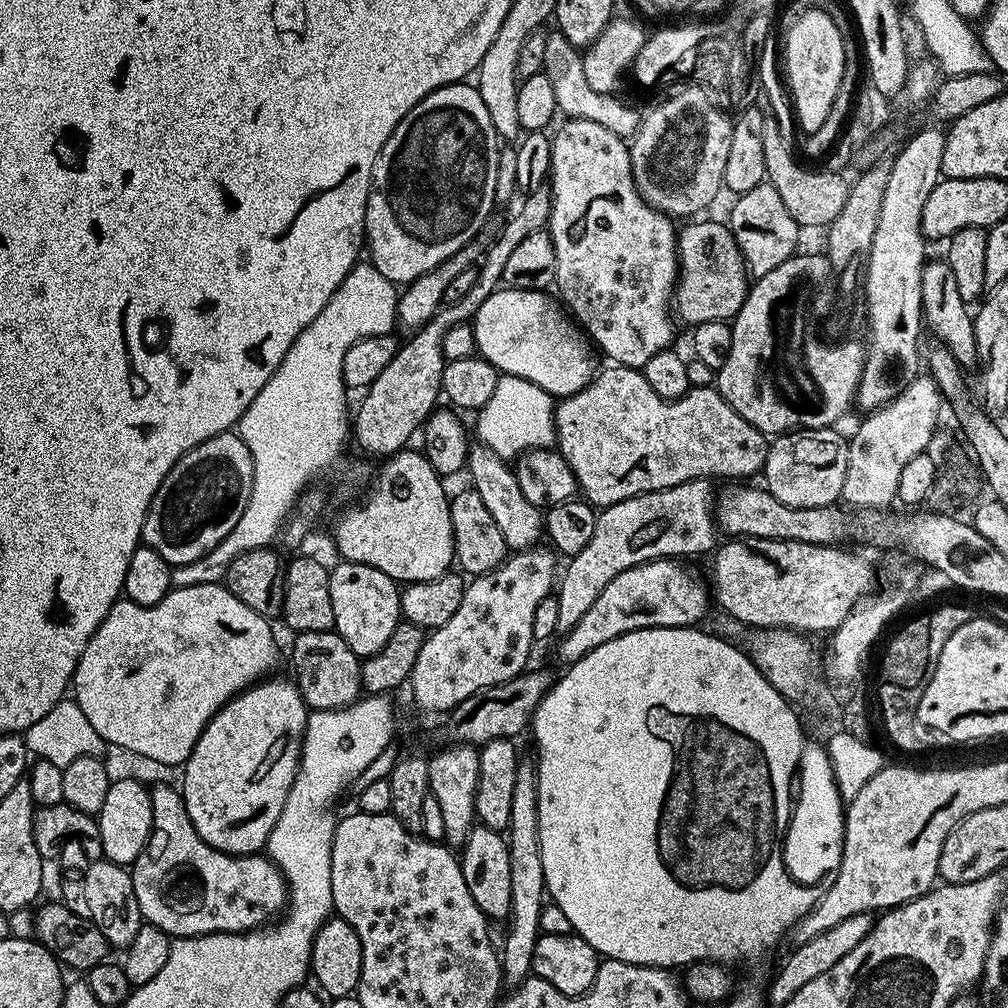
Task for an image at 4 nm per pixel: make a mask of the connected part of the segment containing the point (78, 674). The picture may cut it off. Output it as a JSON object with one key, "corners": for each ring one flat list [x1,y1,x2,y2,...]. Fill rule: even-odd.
{"corners":[[223,583,173,588,166,594,166,598,162,598,162,602,154,606,138,606,133,600,121,598,112,605,96,633,90,638,90,642,86,642,86,650,82,650,78,658,78,666,70,685,71,691,73,693,76,691,74,693,76,705,82,710,82,714,86,714,90,726,98,730,105,745,124,746,137,754,154,758,157,762,173,766,183,765,184,761,190,758,202,730,212,721,219,708,224,707,235,696,239,696,245,688,263,681,269,675,267,672,275,666,276,636,268,624,271,624,269,617,259,616,254,610,250,610,250,606,246,606,246,602,239,600,230,589,224,587]]}

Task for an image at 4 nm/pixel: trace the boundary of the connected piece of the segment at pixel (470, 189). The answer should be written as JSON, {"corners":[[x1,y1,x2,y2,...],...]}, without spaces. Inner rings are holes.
{"corners":[[461,82,458,84,447,84,444,88,434,90,426,98,398,122,394,134,382,146,378,158,372,167,372,188,368,192,368,205,364,215,364,235,366,237,366,252,369,252,370,262,384,275,387,280,392,281,397,286,407,286,414,278,434,270,438,262,446,262,450,254,458,254,467,244,473,243,477,239,476,235,484,228,484,223,488,220,492,208,496,204,496,183,498,182,498,154,502,144,496,135,494,122,490,122,490,114,486,111,486,102,482,102,480,92,471,83]]}

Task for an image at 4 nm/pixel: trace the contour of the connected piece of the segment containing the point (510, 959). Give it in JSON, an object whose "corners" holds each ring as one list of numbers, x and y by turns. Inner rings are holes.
{"corners":[[521,759,514,774,514,799,510,805,510,822,506,829,510,856,511,914,504,948,500,952,502,976,510,986,520,984,532,968,534,946,541,933,540,918,545,903,545,874,542,870,542,850,538,834,538,782,536,765,531,759]]}

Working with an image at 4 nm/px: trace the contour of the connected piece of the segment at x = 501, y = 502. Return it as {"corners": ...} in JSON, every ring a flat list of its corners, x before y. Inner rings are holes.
{"corners":[[483,442,473,443,468,450,467,475,472,475,471,487,486,502,486,510,498,522,498,530,502,530,502,538,507,542,509,549,523,550,539,545,544,532,544,517,541,509,535,508,530,502,526,502,526,494,522,494,522,488,518,486,515,471,503,464,501,453,488,447]]}

